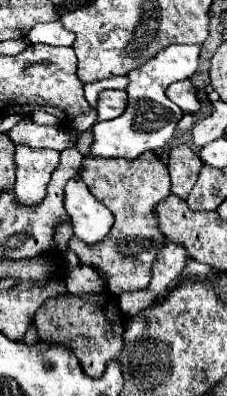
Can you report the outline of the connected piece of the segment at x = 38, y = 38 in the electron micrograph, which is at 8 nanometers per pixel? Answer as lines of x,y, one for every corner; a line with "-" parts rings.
44,22
36,24
28,34
26,40
32,44
50,44
50,46
68,46
68,30
58,22

